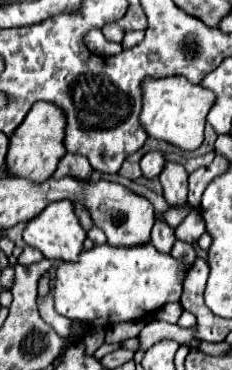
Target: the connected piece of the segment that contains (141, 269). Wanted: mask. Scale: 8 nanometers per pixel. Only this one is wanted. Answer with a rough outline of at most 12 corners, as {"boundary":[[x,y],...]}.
{"boundary":[[110,244],[56,270],[56,312],[98,326],[178,302],[188,264]]}

